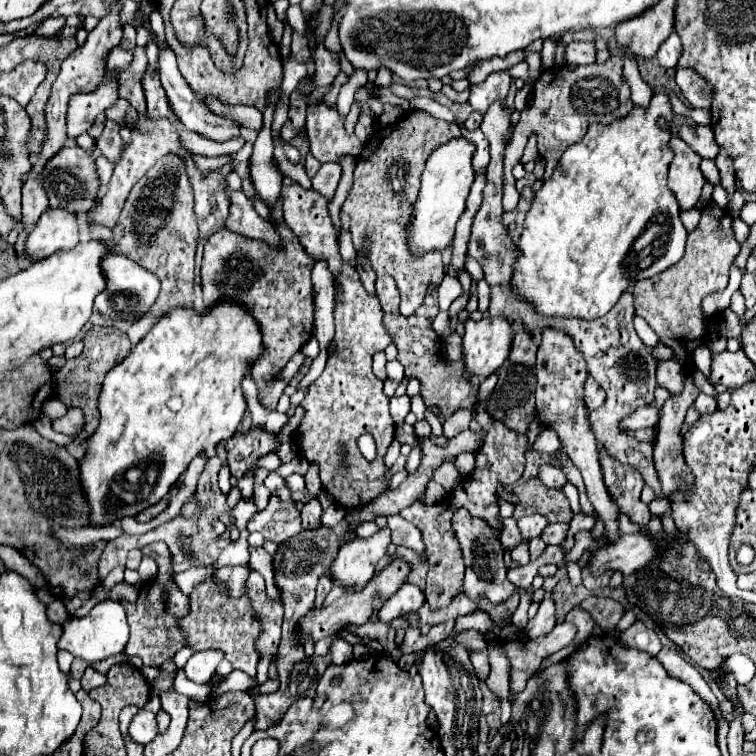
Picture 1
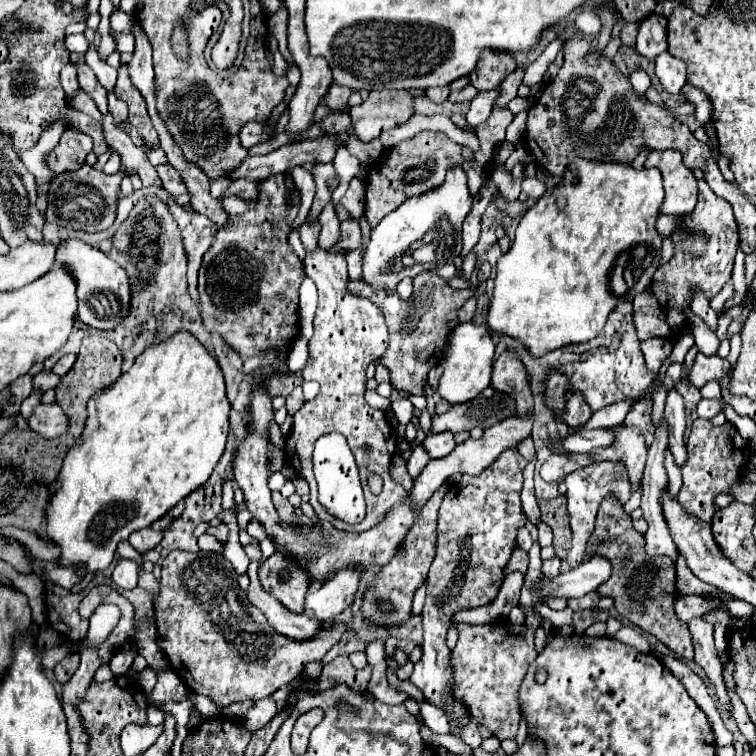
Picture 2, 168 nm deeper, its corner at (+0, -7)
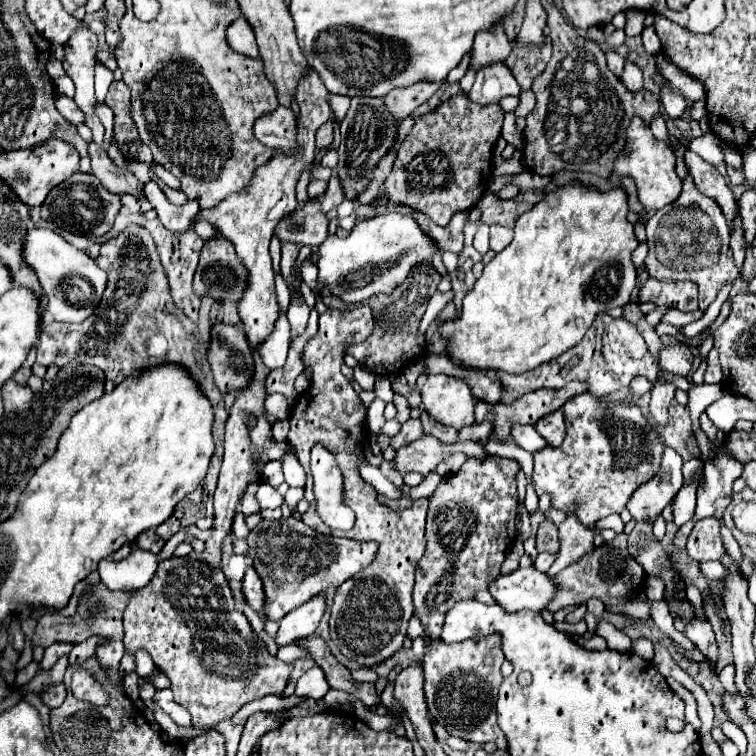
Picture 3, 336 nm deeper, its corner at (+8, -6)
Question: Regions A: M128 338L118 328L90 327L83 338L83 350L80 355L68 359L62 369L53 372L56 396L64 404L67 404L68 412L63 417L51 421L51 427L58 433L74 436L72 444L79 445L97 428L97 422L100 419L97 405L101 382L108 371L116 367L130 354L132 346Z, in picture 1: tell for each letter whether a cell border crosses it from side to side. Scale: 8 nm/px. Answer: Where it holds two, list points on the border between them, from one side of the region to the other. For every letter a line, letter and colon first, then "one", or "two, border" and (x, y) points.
A: two, border (67, 406), (77, 406), (83, 414), (84, 422), (82, 427), (74, 436)

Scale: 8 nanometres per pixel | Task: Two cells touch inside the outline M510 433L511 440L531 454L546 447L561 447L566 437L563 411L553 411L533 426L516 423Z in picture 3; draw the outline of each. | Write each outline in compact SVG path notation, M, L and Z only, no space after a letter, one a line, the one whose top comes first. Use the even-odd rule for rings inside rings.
M553 411L534 423L534 428L542 439L547 440L547 447L561 447L566 437L563 411Z
M516 423L512 425L510 433L511 440L514 440L518 447L522 447L531 454L547 447L547 440L542 439L539 432L532 425Z

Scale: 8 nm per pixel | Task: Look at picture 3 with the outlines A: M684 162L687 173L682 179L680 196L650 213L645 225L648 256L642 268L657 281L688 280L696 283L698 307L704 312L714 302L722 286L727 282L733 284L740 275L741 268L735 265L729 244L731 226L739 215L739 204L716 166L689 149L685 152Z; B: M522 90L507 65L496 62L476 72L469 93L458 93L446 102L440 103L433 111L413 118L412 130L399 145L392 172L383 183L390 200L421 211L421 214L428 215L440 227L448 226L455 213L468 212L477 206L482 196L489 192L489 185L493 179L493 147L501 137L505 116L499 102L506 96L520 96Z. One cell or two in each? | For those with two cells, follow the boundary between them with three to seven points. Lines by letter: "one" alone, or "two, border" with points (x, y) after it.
A: two, border (687, 173), (691, 176), (695, 186), (715, 202), (723, 213), (725, 221), (730, 226)
B: two, border (467, 94), (470, 99), (478, 104), (498, 103)

